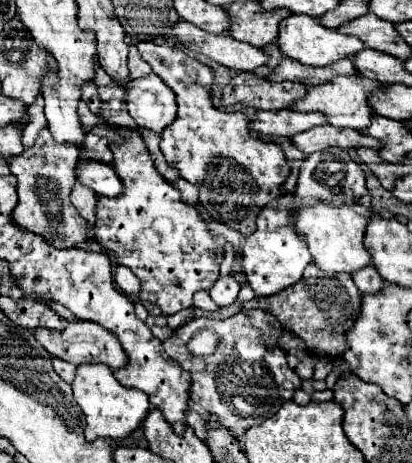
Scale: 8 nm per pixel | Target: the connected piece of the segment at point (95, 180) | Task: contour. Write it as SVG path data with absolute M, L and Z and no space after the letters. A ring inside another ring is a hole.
M81 158L77 166L77 180L105 198L115 198L123 194L123 184L111 164Z

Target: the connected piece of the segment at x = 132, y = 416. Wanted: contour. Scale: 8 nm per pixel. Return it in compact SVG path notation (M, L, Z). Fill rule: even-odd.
M85 364L77 368L77 376L73 380L73 398L85 414L87 442L93 442L93 438L127 438L143 424L149 412L147 394L119 386L111 368L103 364Z

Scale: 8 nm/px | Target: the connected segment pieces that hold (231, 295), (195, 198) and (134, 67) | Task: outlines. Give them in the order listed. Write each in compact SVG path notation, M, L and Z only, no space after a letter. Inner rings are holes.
M229 274L229 276L219 278L219 280L211 286L209 294L211 294L213 302L215 302L219 308L223 308L223 306L231 306L231 304L237 300L239 290L241 290L241 286L239 286L239 284L235 282L235 278Z
M173 180L171 184L181 192L183 202L187 202L191 206L199 204L199 190L197 190L197 186L191 186L187 180Z
M129 45L127 66L132 80L145 78L145 74L151 74L151 66L142 59L135 45Z

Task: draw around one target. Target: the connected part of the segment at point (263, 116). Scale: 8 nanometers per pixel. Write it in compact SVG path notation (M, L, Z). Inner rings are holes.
M269 110L269 112L255 112L255 118L249 122L249 130L257 136L287 136L311 130L313 126L325 124L323 114L315 112L291 112L287 110Z

